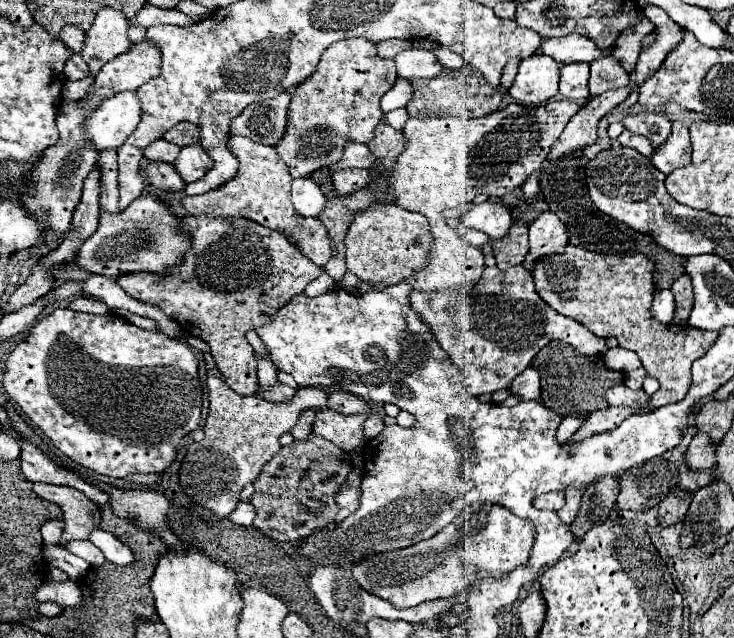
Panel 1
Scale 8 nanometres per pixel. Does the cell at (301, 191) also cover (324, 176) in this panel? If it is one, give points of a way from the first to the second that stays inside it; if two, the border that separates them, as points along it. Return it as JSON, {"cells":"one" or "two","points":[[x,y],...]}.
{"cells":"two","points":[[310,177],[314,182],[316,182],[318,186],[320,186],[322,192],[327,197]]}

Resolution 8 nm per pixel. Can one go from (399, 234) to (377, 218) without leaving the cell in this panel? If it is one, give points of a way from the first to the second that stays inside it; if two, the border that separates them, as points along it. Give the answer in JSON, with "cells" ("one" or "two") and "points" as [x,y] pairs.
{"cells":"one","points":[[391,223]]}

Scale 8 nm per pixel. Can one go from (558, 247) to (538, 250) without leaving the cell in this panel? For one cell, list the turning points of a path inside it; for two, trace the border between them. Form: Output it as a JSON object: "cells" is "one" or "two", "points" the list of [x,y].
{"cells":"one","points":[[539,251]]}

